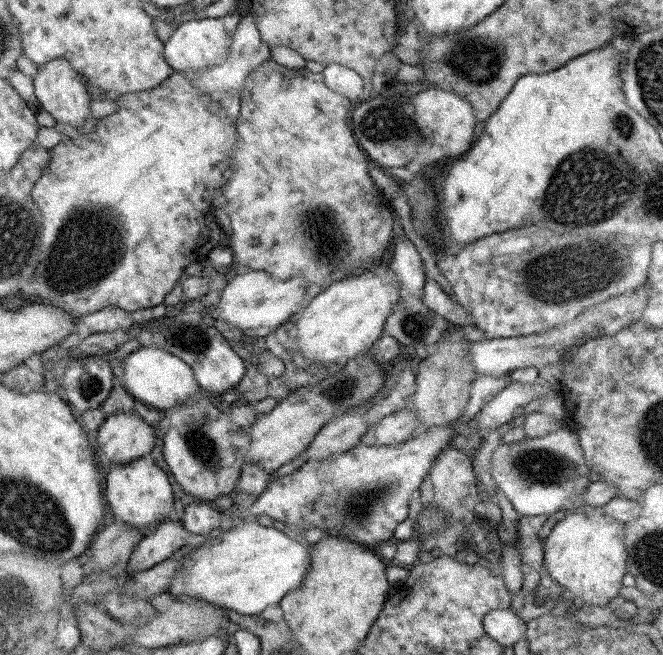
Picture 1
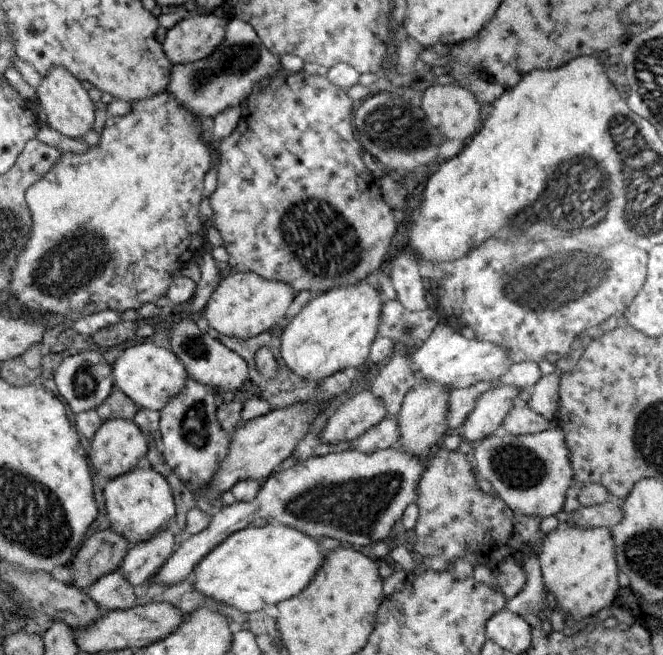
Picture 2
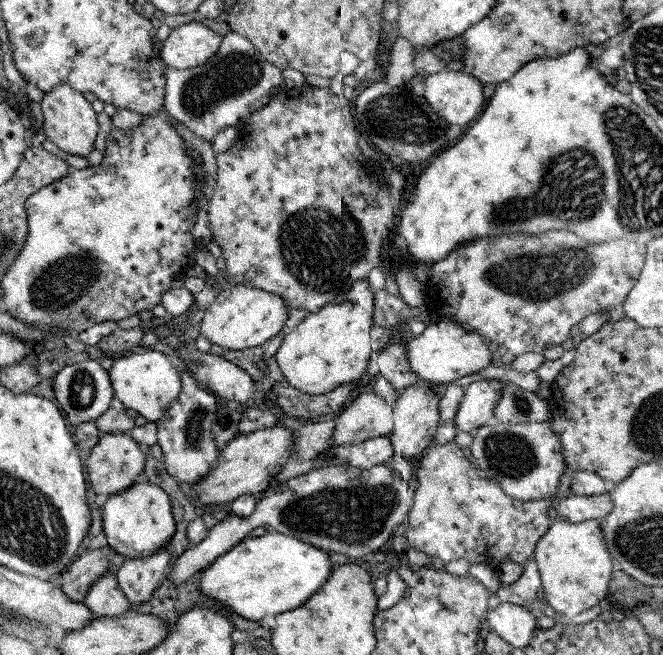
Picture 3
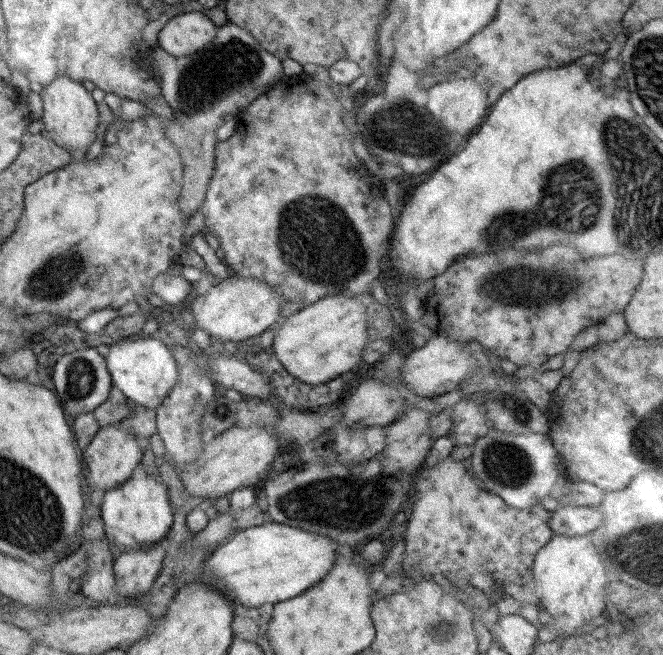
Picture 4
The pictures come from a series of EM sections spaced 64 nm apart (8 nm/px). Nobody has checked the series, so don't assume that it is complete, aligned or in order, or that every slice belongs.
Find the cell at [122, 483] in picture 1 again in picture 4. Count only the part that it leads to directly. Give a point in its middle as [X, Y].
[137, 517]

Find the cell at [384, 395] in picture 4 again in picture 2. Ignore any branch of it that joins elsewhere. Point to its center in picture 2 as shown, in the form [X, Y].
[358, 414]

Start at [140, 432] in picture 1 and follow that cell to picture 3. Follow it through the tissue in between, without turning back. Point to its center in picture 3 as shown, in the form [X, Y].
[112, 468]

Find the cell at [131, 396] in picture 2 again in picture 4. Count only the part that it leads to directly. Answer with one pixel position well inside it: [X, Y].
[145, 370]

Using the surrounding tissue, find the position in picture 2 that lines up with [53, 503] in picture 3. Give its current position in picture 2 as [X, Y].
[52, 492]

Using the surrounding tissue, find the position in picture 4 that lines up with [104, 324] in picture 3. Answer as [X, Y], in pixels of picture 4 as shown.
[103, 313]

